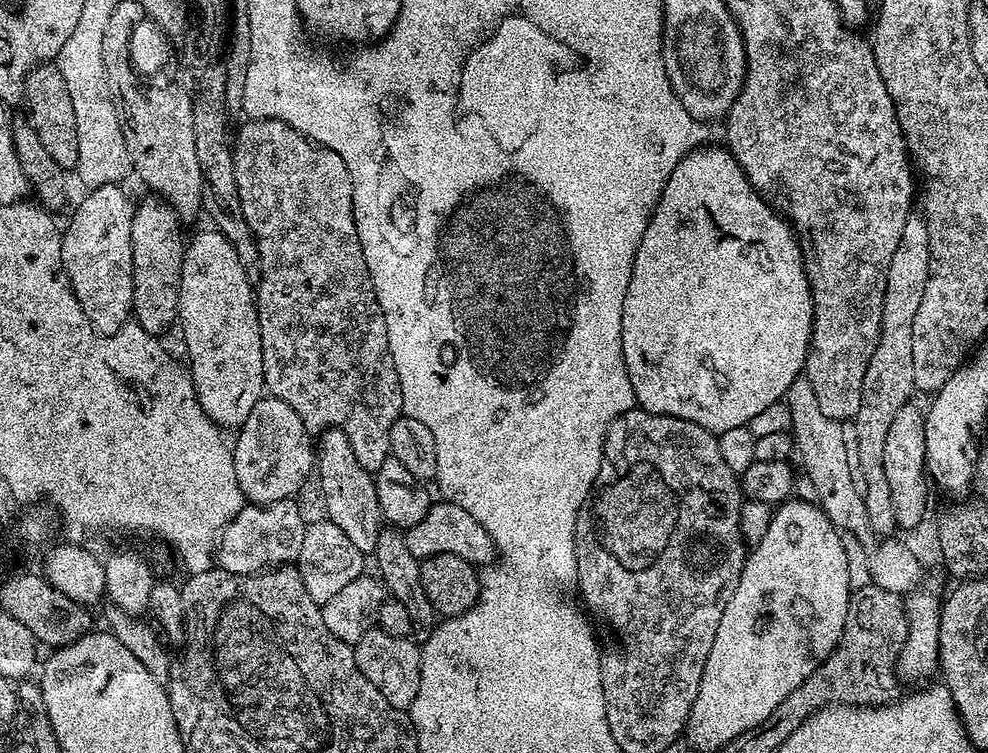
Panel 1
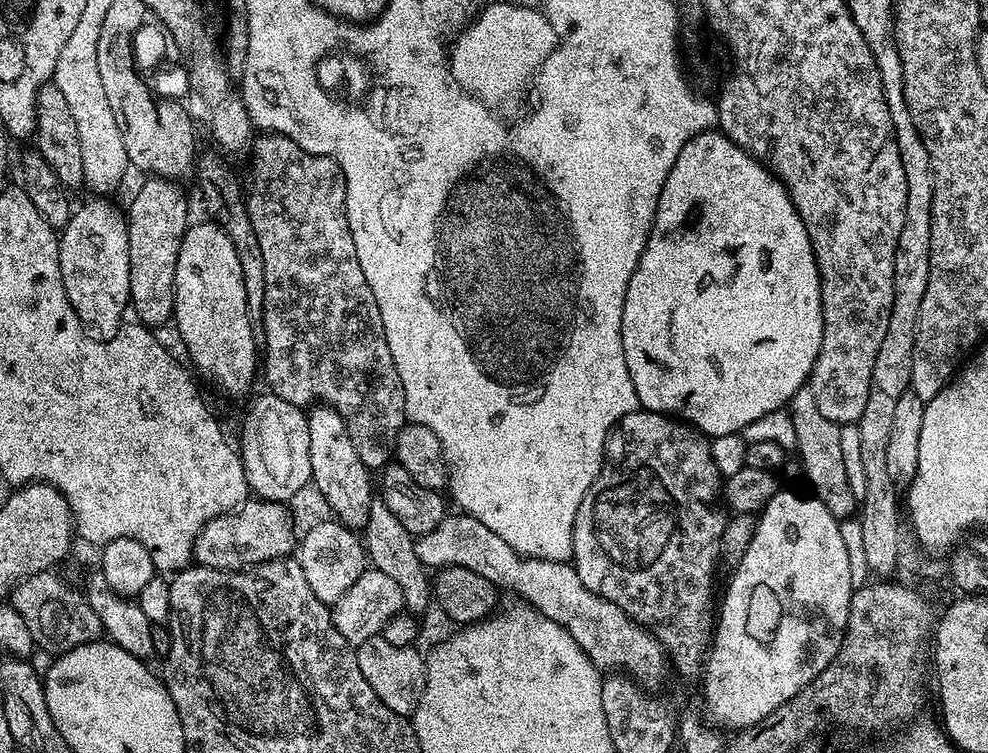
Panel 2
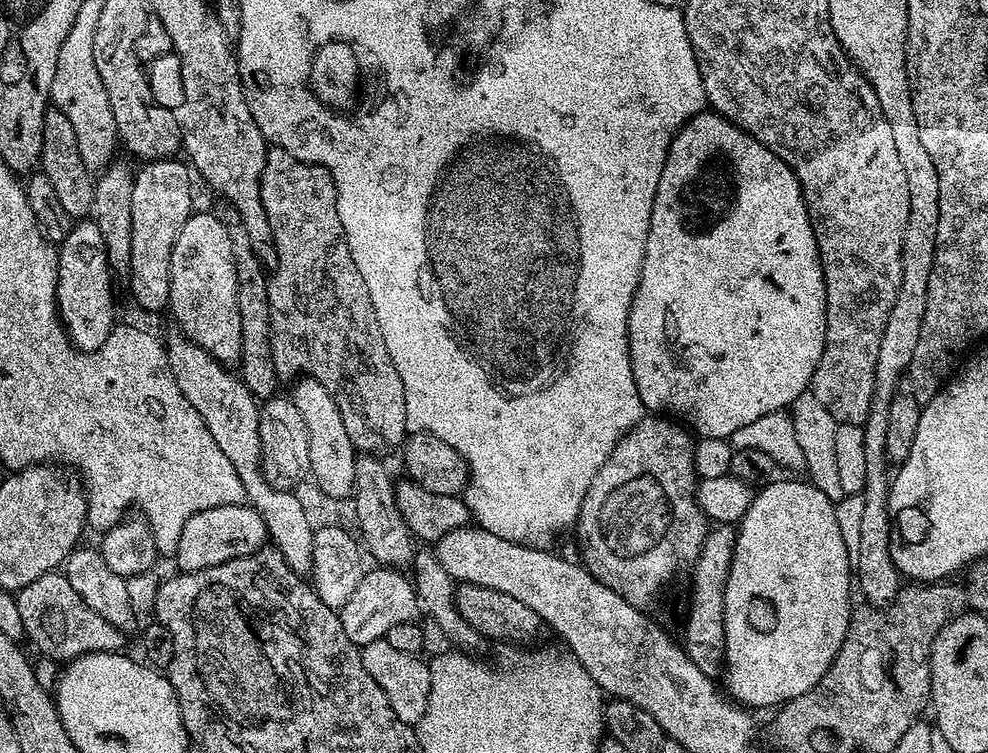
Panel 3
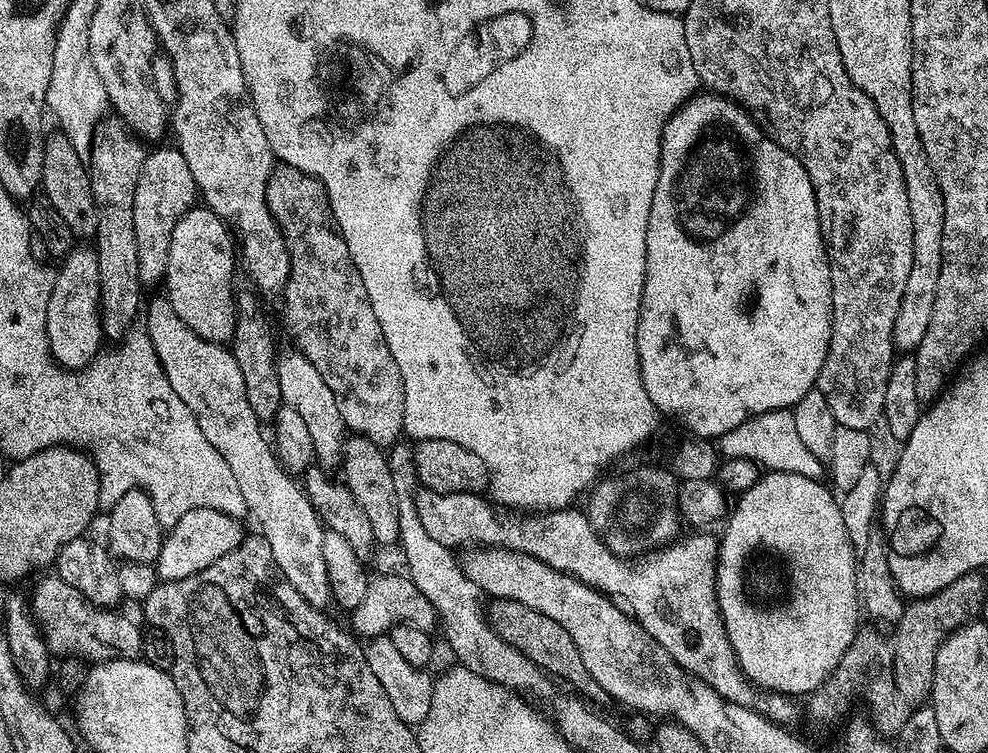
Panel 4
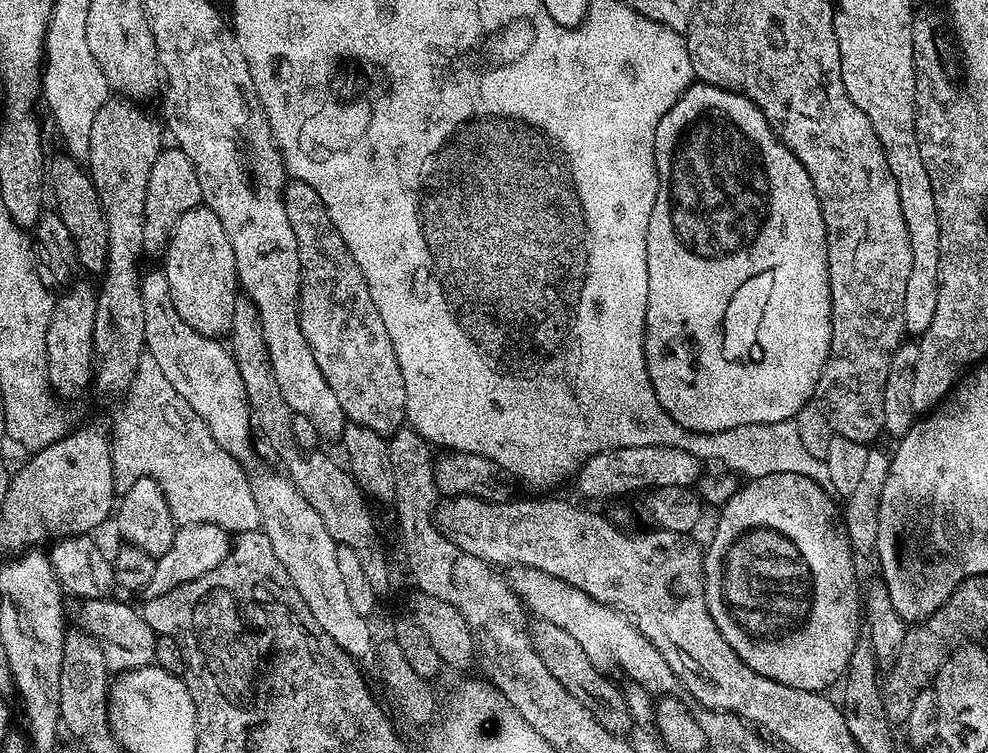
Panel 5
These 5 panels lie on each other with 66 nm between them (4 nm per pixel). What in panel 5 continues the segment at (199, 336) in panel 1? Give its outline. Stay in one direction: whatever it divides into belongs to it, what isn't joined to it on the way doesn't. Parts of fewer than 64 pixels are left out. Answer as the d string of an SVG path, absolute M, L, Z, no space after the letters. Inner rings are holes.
M206 206L184 209L172 225L162 259L166 282L170 282L170 298L182 322L194 326L198 334L223 337L223 332L225 335L229 331L238 292L234 287L237 283L234 250L226 238L226 230L218 222L218 214Z

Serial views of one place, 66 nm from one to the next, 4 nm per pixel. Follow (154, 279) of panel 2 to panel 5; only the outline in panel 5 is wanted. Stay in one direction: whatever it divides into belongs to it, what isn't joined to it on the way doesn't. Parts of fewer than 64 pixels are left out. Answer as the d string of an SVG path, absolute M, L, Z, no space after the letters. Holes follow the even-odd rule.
M175 146L161 147L160 153L150 166L146 194L144 198L144 217L140 226L142 248L148 252L163 253L172 225L186 208L195 208L201 203L198 174L194 174L194 166L190 158L186 158L183 150Z

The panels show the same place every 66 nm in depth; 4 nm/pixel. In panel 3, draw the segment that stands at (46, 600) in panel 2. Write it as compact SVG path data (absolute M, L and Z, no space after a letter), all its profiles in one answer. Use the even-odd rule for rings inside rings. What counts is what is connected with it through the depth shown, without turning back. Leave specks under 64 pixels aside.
M59 571L42 574L42 578L34 578L30 586L19 589L15 593L18 602L18 615L22 617L24 636L32 639L32 644L44 656L52 660L67 662L76 656L91 652L118 652L125 646L125 633L119 628L110 626L106 618L94 614L82 598L70 586Z

